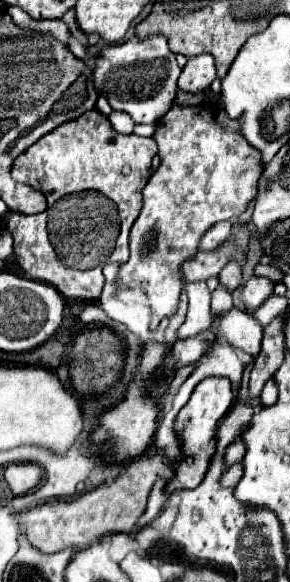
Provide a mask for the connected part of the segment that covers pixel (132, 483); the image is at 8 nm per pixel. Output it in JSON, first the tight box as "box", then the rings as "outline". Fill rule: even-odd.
{"box":[20,454,172,554],"outline":[[[160,454],[156,458],[140,458],[122,468],[116,480],[110,484],[100,484],[98,488],[80,494],[72,500],[46,502],[20,516],[20,526],[28,542],[38,548],[42,554],[54,554],[66,548],[88,548],[98,538],[114,532],[132,534],[136,520],[144,512],[148,492],[158,478],[172,476],[172,462],[164,460]]]}

